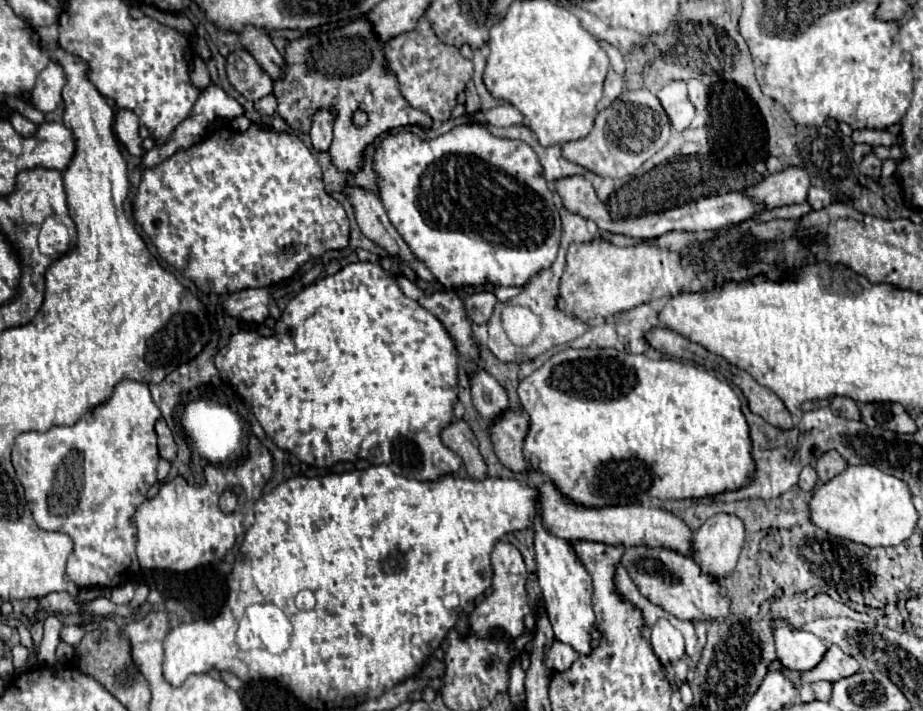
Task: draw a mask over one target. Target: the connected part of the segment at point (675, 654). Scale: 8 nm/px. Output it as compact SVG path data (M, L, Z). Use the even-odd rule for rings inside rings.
M660 618L652 626L650 642L664 668L672 668L672 664L676 664L684 656L684 638L666 618Z

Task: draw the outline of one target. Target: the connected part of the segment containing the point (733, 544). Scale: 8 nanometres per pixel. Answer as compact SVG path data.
M724 512L714 514L694 532L694 560L704 572L722 578L734 570L744 540L746 528L738 516Z

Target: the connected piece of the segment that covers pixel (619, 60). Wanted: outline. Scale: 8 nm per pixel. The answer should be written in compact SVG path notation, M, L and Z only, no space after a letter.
M600 42L600 44L604 46L604 50L606 50L608 58L610 58L610 64L612 64L612 68L614 68L618 74L624 74L626 66L624 66L624 58L620 56L620 52L616 52L616 48L612 48L610 44L604 44L604 42Z

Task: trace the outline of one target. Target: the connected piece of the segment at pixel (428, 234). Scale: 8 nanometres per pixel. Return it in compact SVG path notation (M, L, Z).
M458 124L446 134L440 134L432 140L422 140L414 132L398 132L388 134L380 146L372 154L374 158L374 172L376 172L376 186L378 196L388 212L388 218L392 226L398 230L398 234L404 238L404 242L410 246L410 250L416 254L416 258L430 268L430 272L436 276L436 280L444 288L460 288L460 286L526 286L532 276L538 272L550 268L550 264L556 258L558 244L560 244L560 216L552 202L552 190L546 184L546 178L542 174L542 164L536 156L536 152L522 140L510 140L510 138L498 138L494 136L486 126L482 124Z

